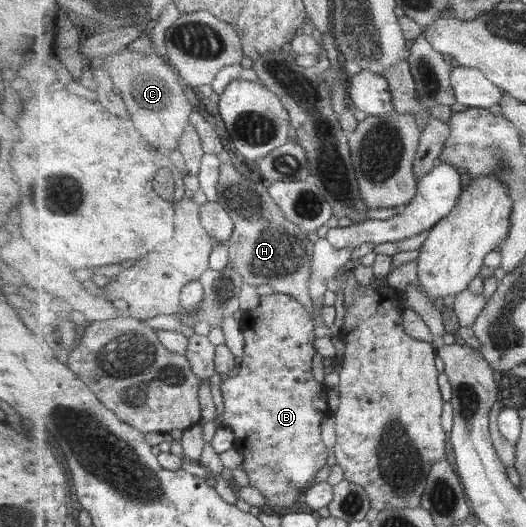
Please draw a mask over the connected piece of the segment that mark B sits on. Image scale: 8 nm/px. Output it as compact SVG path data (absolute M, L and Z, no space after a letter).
M274 292L271 295L263 296L261 299L260 307L255 310L247 310L243 312L241 318L241 326L243 327L243 336L246 340L245 354L240 365L240 370L236 376L228 380L223 380L221 384L221 392L224 402L224 414L223 414L223 426L230 428L235 433L235 449L239 450L245 458L243 463L243 469L249 474L249 485L257 487L265 494L267 498L267 505L271 505L274 509L280 507L289 507L290 505L297 505L300 501L305 499L305 494L313 485L313 479L317 477L316 473L319 473L323 467L327 466L329 462L329 454L331 449L327 447L327 444L322 439L322 424L328 418L327 411L329 411L329 405L327 405L327 390L325 385L321 385L321 382L313 379L313 357L315 357L315 327L317 323L313 323L309 311L303 307L298 300L295 300L293 296L284 295L278 292Z

